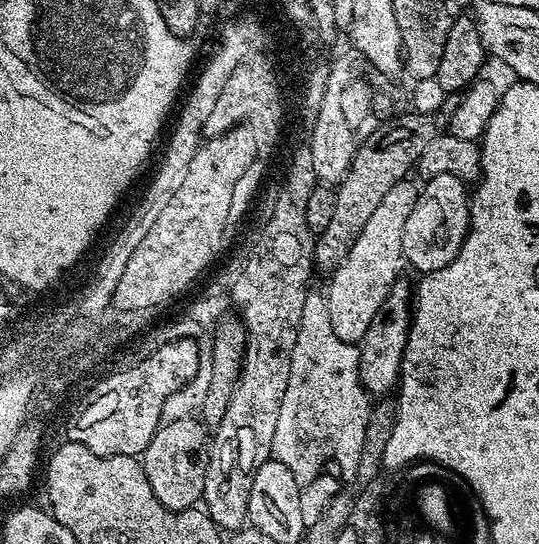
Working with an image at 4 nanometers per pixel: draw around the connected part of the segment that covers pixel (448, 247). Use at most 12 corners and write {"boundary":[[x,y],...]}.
{"boundary":[[434,175],[403,225],[404,258],[443,269],[469,235],[471,199]]}

